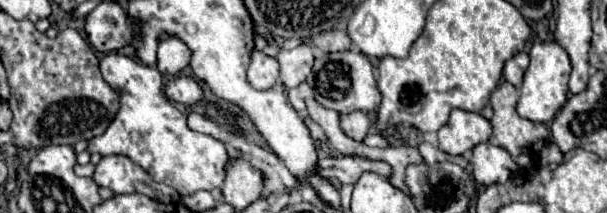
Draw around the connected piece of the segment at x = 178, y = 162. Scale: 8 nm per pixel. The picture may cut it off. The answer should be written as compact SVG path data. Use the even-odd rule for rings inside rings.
M105 56L101 60L101 74L119 94L121 108L105 134L89 142L89 152L99 152L101 156L127 156L133 164L145 168L155 182L175 188L181 196L223 186L223 166L227 162L225 144L187 126L187 114L177 110L163 96L163 78L155 66L139 64L127 56Z

